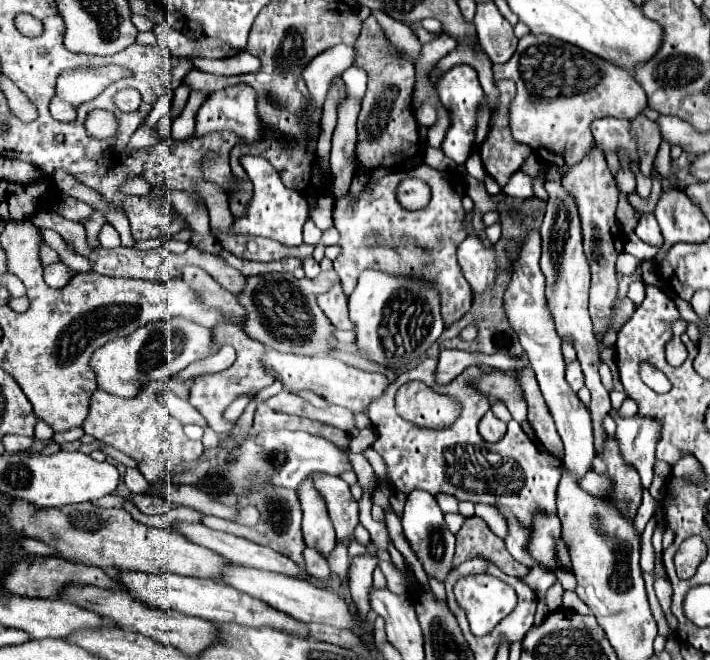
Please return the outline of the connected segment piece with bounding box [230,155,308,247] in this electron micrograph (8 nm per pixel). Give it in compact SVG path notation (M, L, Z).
M244 157L244 171L248 173L254 191L252 199L246 207L246 213L232 223L232 235L252 235L252 237L268 237L274 239L286 247L298 247L302 245L302 225L308 219L308 203L304 195L298 191L292 191L282 185L278 171L264 159L264 157Z

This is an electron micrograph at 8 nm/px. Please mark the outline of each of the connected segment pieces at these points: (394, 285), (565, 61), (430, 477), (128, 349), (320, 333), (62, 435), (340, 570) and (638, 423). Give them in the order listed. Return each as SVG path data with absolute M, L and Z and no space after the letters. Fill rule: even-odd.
M364 271L358 279L356 291L348 299L348 309L356 329L358 351L366 359L396 371L400 367L416 365L444 331L440 295L430 283L422 279Z
M524 35L518 41L518 49L512 59L508 63L494 65L494 79L512 79L518 87L518 95L510 105L510 127L514 139L530 145L534 151L548 149L554 153L550 165L556 165L562 173L566 173L568 167L578 163L590 151L590 143L594 141L590 133L592 119L608 115L632 119L646 107L646 93L634 75L628 75L628 71L622 71L620 67L614 67L588 51L580 51L578 47L548 35Z
M426 357L416 367L400 373L396 381L390 383L386 395L372 403L368 415L378 435L376 441L372 443L372 449L386 459L388 475L394 483L394 489L406 495L414 489L424 489L432 495L448 493L460 501L488 503L498 507L508 519L510 531L506 537L506 547L510 555L516 561L534 567L536 563L532 563L532 555L528 555L528 549L524 547L524 543L528 543L528 531L530 531L528 519L532 519L532 511L556 513L556 487L560 481L562 461L552 455L540 453L518 423L508 423L508 433L504 435L502 441L486 443L478 433L478 421L490 409L490 403L480 391L468 387L468 381L472 377L480 377L480 369L470 367L462 375L458 375L452 383L438 387L434 381L434 367L436 361L432 357ZM412 379L426 383L430 389L442 395L454 395L456 401L460 401L462 411L454 425L446 429L424 429L396 415L394 395L402 383L408 383Z
M176 317L172 321L150 323L146 327L140 327L128 337L108 341L104 347L94 351L90 365L92 365L92 371L96 373L98 389L116 397L130 399L140 393L144 383L162 381L162 379L178 375L190 363L202 359L210 347L212 347L210 329Z
M292 273L248 277L244 291L238 295L240 305L244 305L246 309L246 333L270 349L300 355L328 355L334 345L326 337L332 337L334 327L316 305L316 293L322 293L326 289L326 281L322 281L320 277L296 279Z
M76 427L74 431L60 431L60 433L54 433L54 441L58 443L58 445L62 445L62 443L68 443L68 441L76 441L76 439L80 439L84 435L84 431L80 429L80 427Z
M338 543L338 545L336 545L336 549L332 551L332 555L328 557L328 563L330 563L332 573L340 575L342 579L346 579L346 577L348 577L350 561L352 561L352 559L350 559L350 555L348 555L348 551L346 551L346 543Z
M612 411L610 415L618 423L616 441L622 459L640 473L643 488L649 488L654 477L654 449L658 439L658 431L654 429L658 429L658 423L640 415L634 415L630 419L620 417L616 411Z

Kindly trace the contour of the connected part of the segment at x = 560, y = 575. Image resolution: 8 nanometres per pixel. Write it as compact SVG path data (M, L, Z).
M553 569L552 571L556 575L556 579L562 584L564 590L575 590L576 579L572 573L560 571L560 569Z

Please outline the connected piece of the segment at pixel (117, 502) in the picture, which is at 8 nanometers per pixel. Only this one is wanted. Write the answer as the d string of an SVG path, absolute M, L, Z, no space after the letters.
M106 495L106 497L102 497L102 499L92 501L92 505L98 505L98 507L108 509L108 507L122 507L124 501L126 501L124 497L118 497L118 495Z

